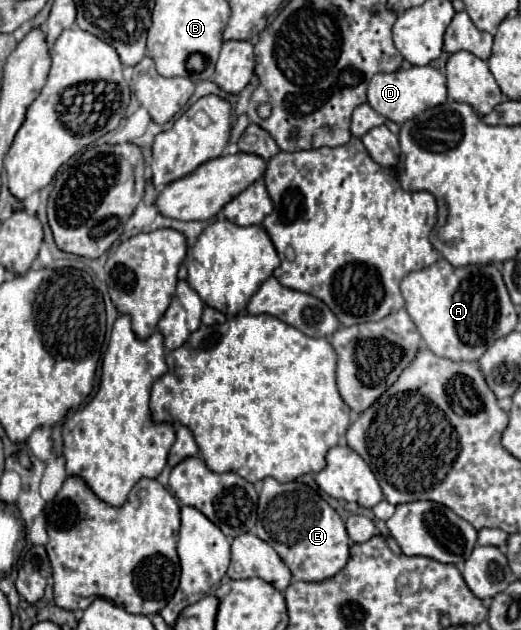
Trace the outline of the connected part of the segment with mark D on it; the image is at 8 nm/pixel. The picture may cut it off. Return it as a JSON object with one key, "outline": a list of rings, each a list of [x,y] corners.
{"outline":[[[431,65],[425,67],[411,67],[411,69],[399,69],[395,73],[377,73],[373,75],[371,83],[369,83],[369,91],[367,91],[367,101],[369,105],[383,115],[389,121],[395,123],[405,123],[417,115],[421,115],[423,111],[445,103],[447,99],[447,81],[445,75],[441,71],[437,71]]]}

